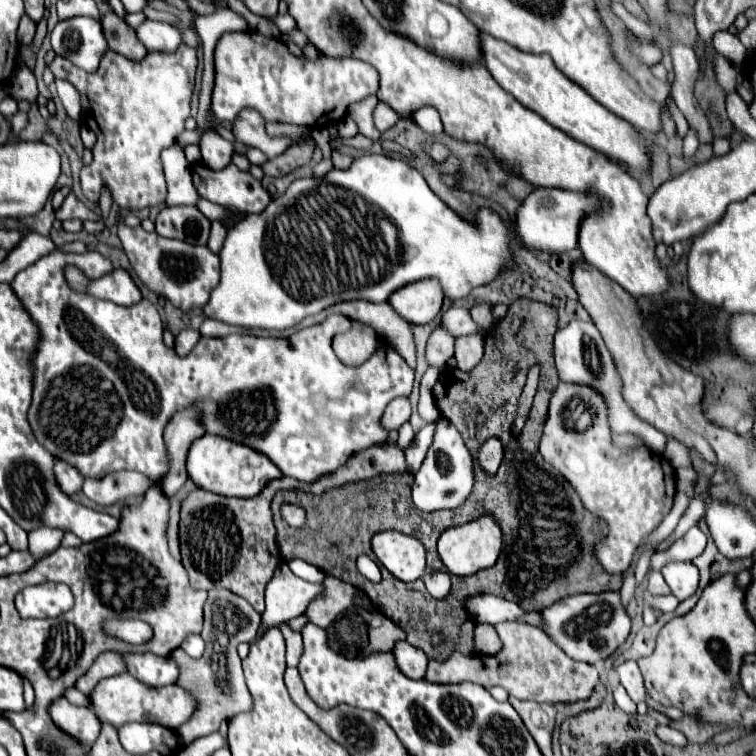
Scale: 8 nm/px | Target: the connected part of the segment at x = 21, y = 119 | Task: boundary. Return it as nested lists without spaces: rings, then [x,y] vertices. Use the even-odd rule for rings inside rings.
[[[18,111],[18,113],[14,113],[12,117],[10,117],[10,123],[12,123],[12,141],[16,141],[18,139],[18,133],[26,127],[26,123],[28,123],[28,113],[22,113],[22,111]]]

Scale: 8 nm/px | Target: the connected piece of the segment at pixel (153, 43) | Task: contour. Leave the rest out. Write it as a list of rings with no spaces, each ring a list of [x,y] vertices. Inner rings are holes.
[[[148,19],[140,27],[136,27],[136,33],[150,53],[174,53],[180,45],[184,45],[182,31],[170,23]]]

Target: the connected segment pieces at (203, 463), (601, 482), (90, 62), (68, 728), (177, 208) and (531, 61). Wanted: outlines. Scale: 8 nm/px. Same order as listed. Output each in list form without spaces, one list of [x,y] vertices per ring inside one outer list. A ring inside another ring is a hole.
[[[202,435],[196,439],[196,443],[192,443],[186,457],[186,471],[196,487],[226,497],[254,497],[266,487],[268,481],[280,477],[280,471],[266,455],[216,435]]]
[[[558,383],[550,399],[548,417],[544,421],[544,431],[540,439],[540,453],[574,487],[582,505],[592,515],[608,523],[608,535],[594,545],[594,557],[608,573],[612,575],[622,573],[630,565],[632,553],[636,551],[640,541],[662,523],[662,519],[668,515],[672,507],[674,493],[676,493],[674,467],[666,459],[662,459],[662,455],[646,447],[634,449],[634,451],[614,447],[610,439],[610,429],[606,423],[604,399],[600,399],[600,395],[596,395],[596,391],[592,391],[590,387],[580,387],[580,385],[570,385],[570,383]]]
[[[72,17],[58,21],[52,31],[52,49],[84,71],[96,71],[110,49],[98,19]]]
[[[65,697],[61,698],[49,706],[50,719],[60,731],[76,739],[82,747],[92,747],[100,733],[100,721],[88,707],[76,706]]]
[[[172,205],[158,213],[156,231],[162,237],[180,239],[192,245],[206,245],[210,235],[210,221],[194,205]]]
[[[484,33],[482,53],[484,65],[492,73],[496,83],[504,91],[514,95],[520,103],[524,103],[524,107],[536,111],[538,115],[544,115],[544,119],[548,119],[548,123],[552,123],[554,127],[560,127],[562,131],[568,131],[568,135],[572,135],[574,139],[580,139],[582,143],[596,147],[596,151],[604,153],[606,157],[614,157],[616,161],[626,163],[630,169],[636,171],[650,169],[652,159],[644,153],[644,137],[640,135],[640,131],[634,129],[622,117],[610,113],[596,99],[592,99],[580,85],[576,85],[564,73],[560,73],[548,55],[524,53]]]

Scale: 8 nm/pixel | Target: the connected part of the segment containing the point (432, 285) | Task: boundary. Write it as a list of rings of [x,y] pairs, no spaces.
[[[424,279],[400,287],[388,297],[388,303],[408,323],[426,325],[440,313],[442,299],[440,283],[436,279]]]

